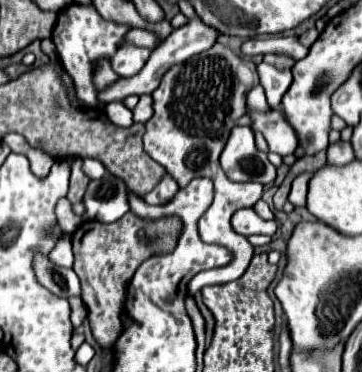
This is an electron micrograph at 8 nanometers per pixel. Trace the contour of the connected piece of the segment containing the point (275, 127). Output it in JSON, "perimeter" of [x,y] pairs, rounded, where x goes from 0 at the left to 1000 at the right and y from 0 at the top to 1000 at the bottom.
{"perimeter":[[[680,293],[680,309],[691,315],[696,352],[718,352],[740,384],[740,401],[768,417],[807,417],[823,395],[823,374],[812,347],[785,320],[779,298],[740,293],[729,304]]]}

